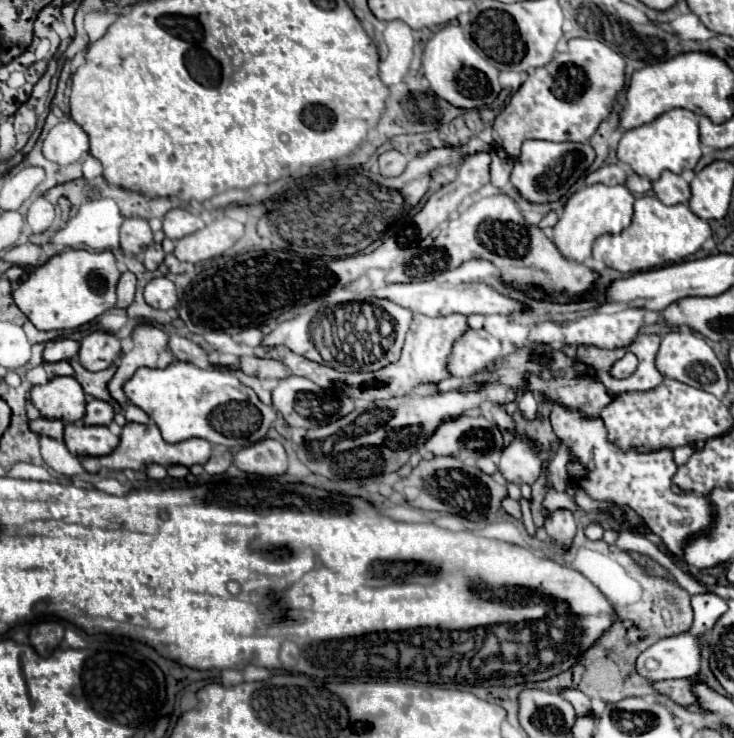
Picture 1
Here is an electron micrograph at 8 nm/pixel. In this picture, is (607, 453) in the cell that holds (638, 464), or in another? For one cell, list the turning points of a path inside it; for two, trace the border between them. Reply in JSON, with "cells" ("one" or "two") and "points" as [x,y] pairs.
{"cells":"one","points":[[622,459]]}

